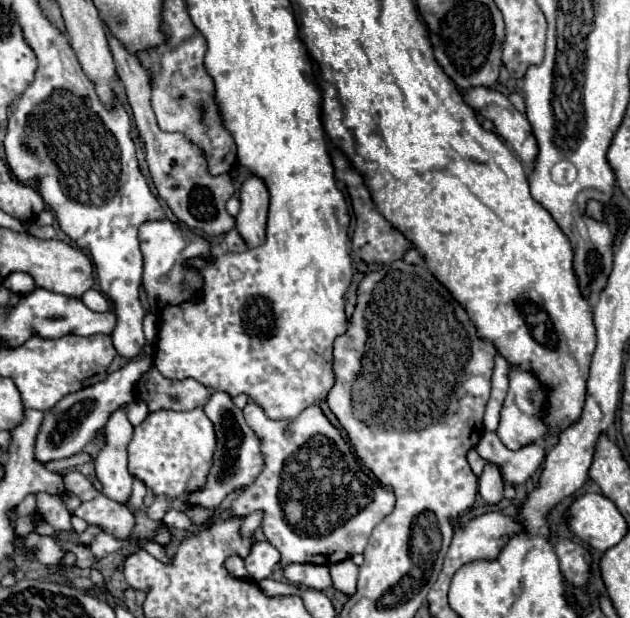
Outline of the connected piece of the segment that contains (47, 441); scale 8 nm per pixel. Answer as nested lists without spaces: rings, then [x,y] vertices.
[[[149,311],[145,315],[143,327],[145,327],[145,337],[147,337],[145,355],[141,355],[139,359],[129,361],[119,371],[107,375],[105,381],[95,383],[91,387],[85,387],[85,389],[77,391],[75,395],[63,397],[53,409],[45,411],[41,429],[39,429],[37,437],[35,437],[35,461],[45,465],[45,463],[49,463],[53,459],[63,459],[63,457],[71,457],[71,455],[79,453],[101,431],[101,427],[107,423],[107,419],[109,419],[111,411],[115,411],[115,407],[133,401],[135,383],[139,381],[143,371],[147,371],[151,367],[153,343],[155,343],[155,335],[157,335],[157,315]]]

